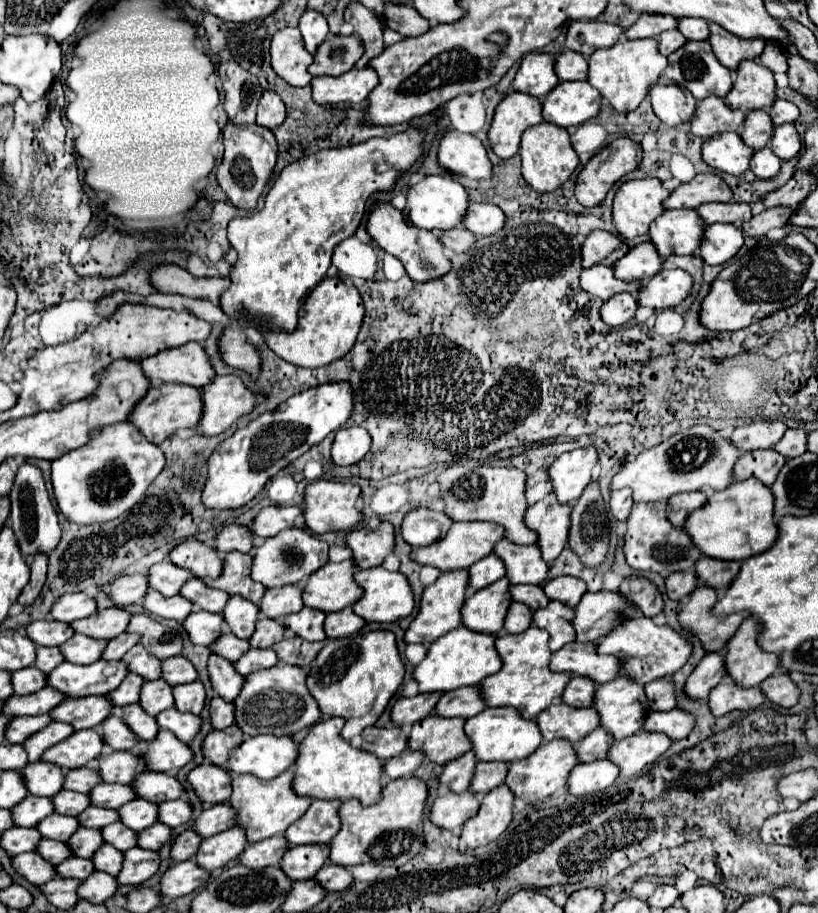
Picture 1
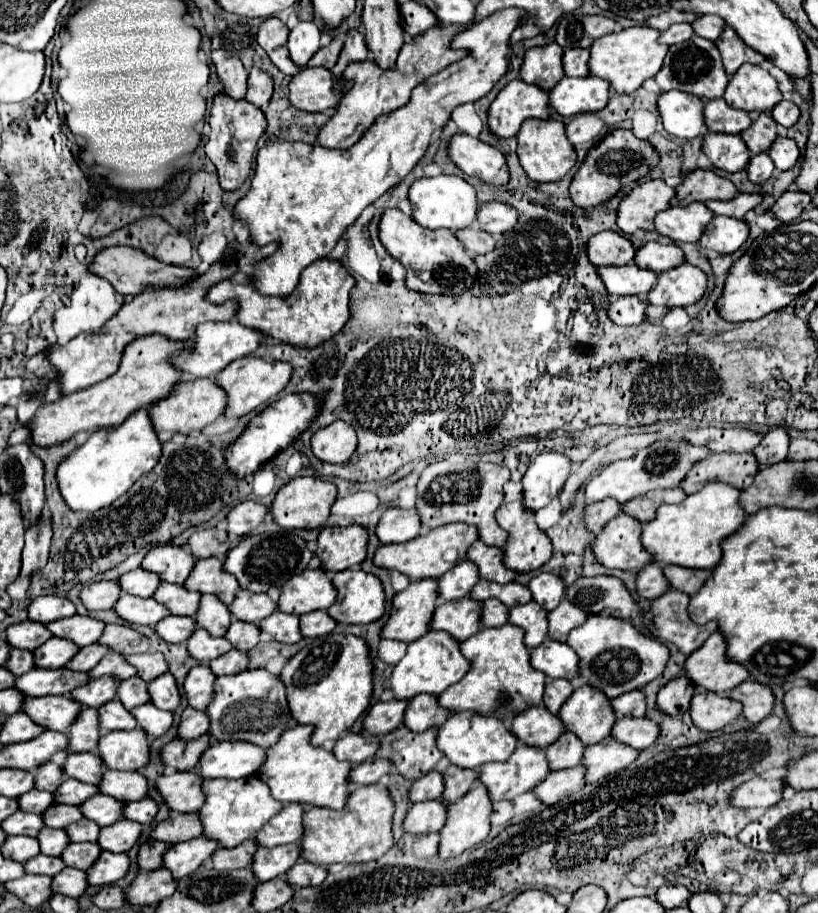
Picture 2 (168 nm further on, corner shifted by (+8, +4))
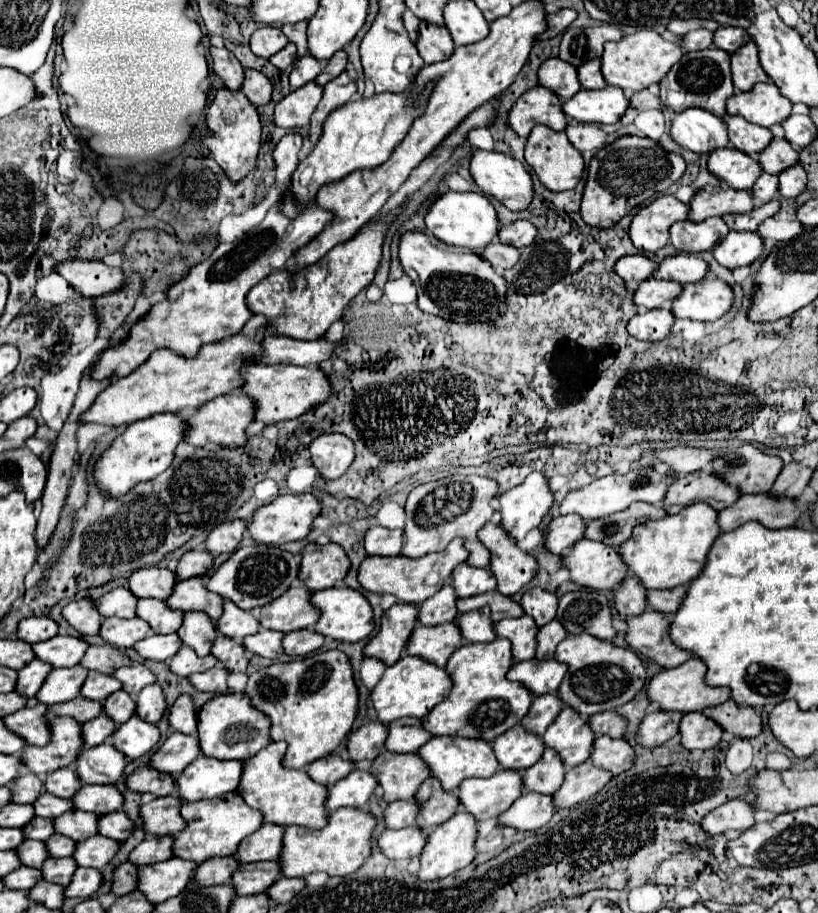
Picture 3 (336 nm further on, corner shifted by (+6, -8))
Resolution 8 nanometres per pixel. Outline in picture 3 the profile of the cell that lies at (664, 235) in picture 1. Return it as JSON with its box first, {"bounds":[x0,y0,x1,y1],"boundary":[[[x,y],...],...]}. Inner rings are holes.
{"bounds":[669,217,729,253],"boundary":[[[711,217],[701,223],[695,221],[677,221],[669,229],[671,245],[685,253],[711,251],[713,245],[729,233],[729,227],[721,217]]]}

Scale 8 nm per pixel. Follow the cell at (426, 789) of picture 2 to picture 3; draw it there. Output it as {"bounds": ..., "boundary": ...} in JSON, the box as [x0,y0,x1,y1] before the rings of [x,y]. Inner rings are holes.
{"bounds":[385,801,417,829],"boundary":[[[393,801],[385,811],[387,829],[403,829],[413,825],[417,817],[417,803],[413,801]]]}

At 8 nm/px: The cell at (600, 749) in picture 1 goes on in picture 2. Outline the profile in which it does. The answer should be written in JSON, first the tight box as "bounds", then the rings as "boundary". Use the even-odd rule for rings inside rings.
{"bounds":[545,731,585,771],"boundary":[[[569,731],[561,733],[559,739],[545,749],[545,755],[549,761],[549,771],[561,771],[561,769],[579,765],[583,751],[585,751],[585,747],[579,743],[579,739],[575,739],[575,735],[571,735]]]}

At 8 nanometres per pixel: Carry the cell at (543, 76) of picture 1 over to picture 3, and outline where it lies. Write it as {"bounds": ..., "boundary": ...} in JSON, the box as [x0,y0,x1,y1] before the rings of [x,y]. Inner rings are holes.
{"bounds":[537,57,579,99],"boundary":[[[559,57],[555,59],[547,59],[539,71],[537,71],[537,79],[541,87],[551,89],[559,99],[571,99],[579,89],[579,79],[577,79],[577,69],[565,61],[561,61]]]}

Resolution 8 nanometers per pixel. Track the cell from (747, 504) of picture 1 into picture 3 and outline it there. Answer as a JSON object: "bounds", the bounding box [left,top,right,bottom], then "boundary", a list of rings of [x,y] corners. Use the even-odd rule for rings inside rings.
{"bounds":[621,503,721,589],"boundary":[[[693,503],[677,515],[649,521],[633,529],[633,537],[621,545],[621,555],[647,589],[673,589],[677,585],[689,585],[705,567],[705,555],[713,547],[721,527],[717,527],[717,511],[707,503]]]}

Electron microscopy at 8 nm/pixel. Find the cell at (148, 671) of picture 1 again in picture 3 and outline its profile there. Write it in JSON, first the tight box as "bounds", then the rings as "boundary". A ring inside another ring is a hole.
{"bounds":[81,671,121,701],"boundary":[[[89,671],[83,687],[81,687],[81,695],[87,699],[97,699],[97,701],[105,701],[111,693],[121,689],[121,681],[113,679],[113,675],[105,675],[99,671]]]}

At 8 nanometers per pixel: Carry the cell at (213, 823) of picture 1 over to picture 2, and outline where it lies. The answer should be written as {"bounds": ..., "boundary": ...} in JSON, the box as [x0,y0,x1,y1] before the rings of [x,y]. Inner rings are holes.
{"bounds":[149,813,199,843],"boundary":[[[195,813],[187,815],[171,815],[169,819],[161,821],[149,835],[153,841],[163,843],[181,843],[199,837],[199,819],[195,819]]]}

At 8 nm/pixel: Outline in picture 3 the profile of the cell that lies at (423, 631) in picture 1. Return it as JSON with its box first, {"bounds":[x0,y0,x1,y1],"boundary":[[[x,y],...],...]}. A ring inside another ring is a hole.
{"bounds":[365,603,419,665],"boundary":[[[397,603],[389,611],[385,611],[381,619],[381,629],[375,639],[365,647],[365,655],[379,657],[387,665],[397,663],[417,625],[417,615],[419,605],[413,607],[413,603]]]}

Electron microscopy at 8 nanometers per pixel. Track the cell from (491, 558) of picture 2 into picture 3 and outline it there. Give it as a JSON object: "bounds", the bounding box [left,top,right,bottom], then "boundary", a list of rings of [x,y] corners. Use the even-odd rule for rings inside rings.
{"bounds":[453,563,497,597],"boundary":[[[461,563],[453,571],[453,587],[459,597],[471,597],[487,591],[495,591],[497,579],[489,569],[469,567],[469,563]]]}

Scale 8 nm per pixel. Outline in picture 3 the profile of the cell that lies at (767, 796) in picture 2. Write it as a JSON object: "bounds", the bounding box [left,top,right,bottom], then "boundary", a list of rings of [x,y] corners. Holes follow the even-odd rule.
{"bounds":[701,797,755,835],"boundary":[[[745,797],[731,799],[729,803],[713,809],[701,825],[709,835],[725,833],[729,829],[749,829],[755,825],[753,803],[749,803]]]}

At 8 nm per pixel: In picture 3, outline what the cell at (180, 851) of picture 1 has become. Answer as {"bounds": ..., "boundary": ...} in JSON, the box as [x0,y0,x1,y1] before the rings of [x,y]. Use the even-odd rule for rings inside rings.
{"bounds":[111,861,139,897],"boundary":[[[127,861],[127,863],[119,865],[115,871],[115,881],[113,881],[111,891],[121,897],[121,895],[127,895],[133,889],[137,889],[137,871],[139,871],[139,867],[135,863]]]}

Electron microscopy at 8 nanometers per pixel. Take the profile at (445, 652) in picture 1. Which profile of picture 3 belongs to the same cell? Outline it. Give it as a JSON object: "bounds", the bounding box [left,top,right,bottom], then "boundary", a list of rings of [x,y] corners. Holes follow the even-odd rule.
{"bounds":[371,655,453,725],"boundary":[[[403,655],[395,665],[391,665],[381,681],[371,691],[373,707],[377,709],[379,721],[389,725],[395,719],[401,717],[425,717],[441,699],[449,697],[449,691],[453,689],[453,681],[449,679],[449,673],[435,663],[429,663],[427,659],[415,657],[415,655]]]}

